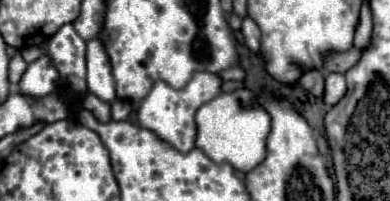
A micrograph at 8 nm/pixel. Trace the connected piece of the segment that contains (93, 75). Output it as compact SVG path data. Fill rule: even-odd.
M97 38L87 42L87 86L91 94L107 104L117 98L109 56L105 54L105 48Z

